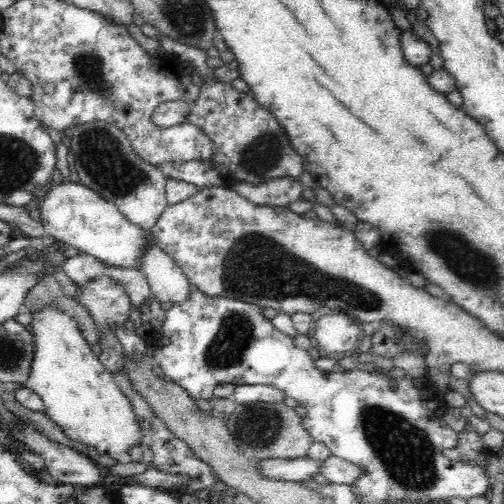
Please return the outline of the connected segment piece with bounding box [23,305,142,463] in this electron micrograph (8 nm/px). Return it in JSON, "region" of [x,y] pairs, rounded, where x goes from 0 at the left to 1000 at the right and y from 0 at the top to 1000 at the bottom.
{"region":[[[95,605],[63,617],[63,639],[54,649],[65,663],[67,702],[60,746],[46,766],[71,780],[85,796],[87,821],[111,837],[137,869],[155,873],[171,889],[190,891],[198,903],[214,903],[236,919],[250,915],[252,895],[274,885],[282,873],[278,839],[270,833],[254,788],[246,786],[238,768],[224,754],[224,742],[214,738],[214,732],[198,718],[196,706],[183,700],[155,641],[135,627],[135,621]]]}

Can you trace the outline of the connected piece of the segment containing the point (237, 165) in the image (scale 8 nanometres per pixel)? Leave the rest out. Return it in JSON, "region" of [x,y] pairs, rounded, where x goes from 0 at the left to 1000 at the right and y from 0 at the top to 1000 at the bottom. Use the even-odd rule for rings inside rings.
{"region":[[[325,67],[315,71],[315,83],[337,111],[381,125],[403,165],[389,198],[369,204],[357,196],[315,206],[302,228],[306,246],[333,254],[373,240],[405,260],[421,284],[423,331],[448,357],[510,367],[546,353],[591,355],[601,339],[599,310],[583,300],[563,252],[532,216],[524,216],[492,183],[476,183],[456,165],[425,153],[425,137],[407,125],[415,111],[405,97],[365,89]]]}

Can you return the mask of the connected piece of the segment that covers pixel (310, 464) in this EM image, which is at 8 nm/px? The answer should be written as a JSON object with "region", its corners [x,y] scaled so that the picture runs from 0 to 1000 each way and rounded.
{"region":[[[601,907],[591,911],[530,911],[510,913],[518,940],[538,952],[556,952],[558,956],[597,958],[601,952],[619,950],[635,938],[639,915],[619,913],[619,909]]]}

